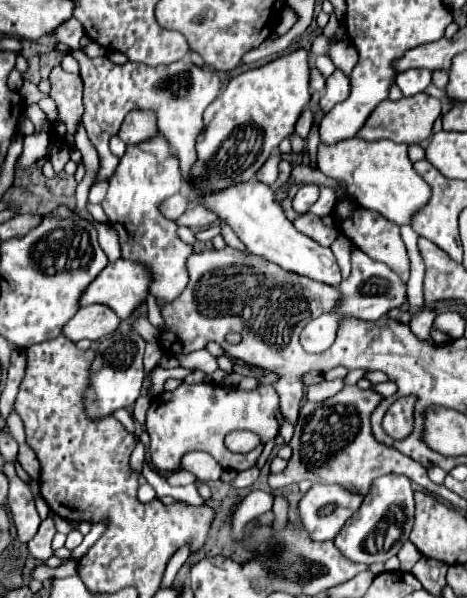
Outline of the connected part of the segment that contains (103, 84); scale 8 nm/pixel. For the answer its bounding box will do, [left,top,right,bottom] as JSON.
[73,51,221,183]

